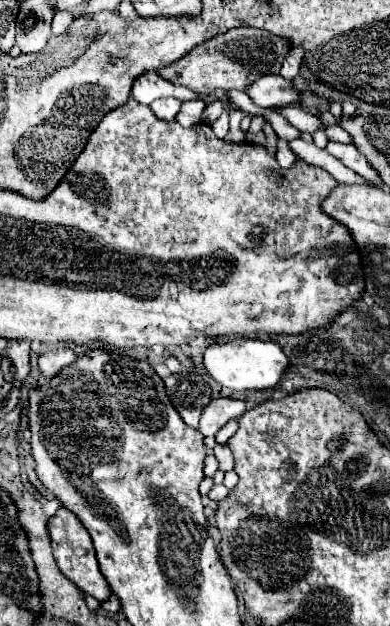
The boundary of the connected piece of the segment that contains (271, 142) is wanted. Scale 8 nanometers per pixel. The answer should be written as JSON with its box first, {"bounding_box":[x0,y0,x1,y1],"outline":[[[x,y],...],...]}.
{"bounding_box":[262,120,277,155],"outline":[[[265,120],[263,127],[262,127],[262,130],[266,135],[265,147],[267,148],[267,150],[269,150],[270,154],[275,155],[276,148],[277,148],[277,134],[272,129],[268,120]]]}

